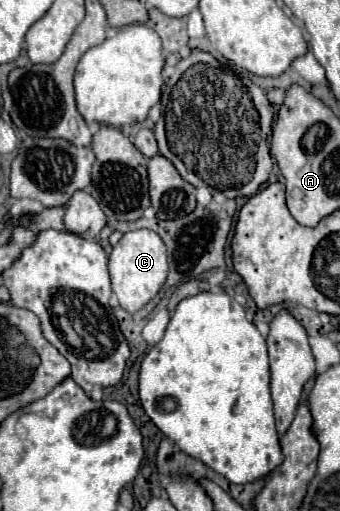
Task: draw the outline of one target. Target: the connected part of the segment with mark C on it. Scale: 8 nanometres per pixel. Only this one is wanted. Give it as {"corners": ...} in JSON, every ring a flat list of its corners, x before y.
{"corners":[[149,229,125,233,109,253,109,275,111,275,111,289,117,295,119,305,129,313,139,311,159,293,159,289,167,279,167,251,161,237]]}

